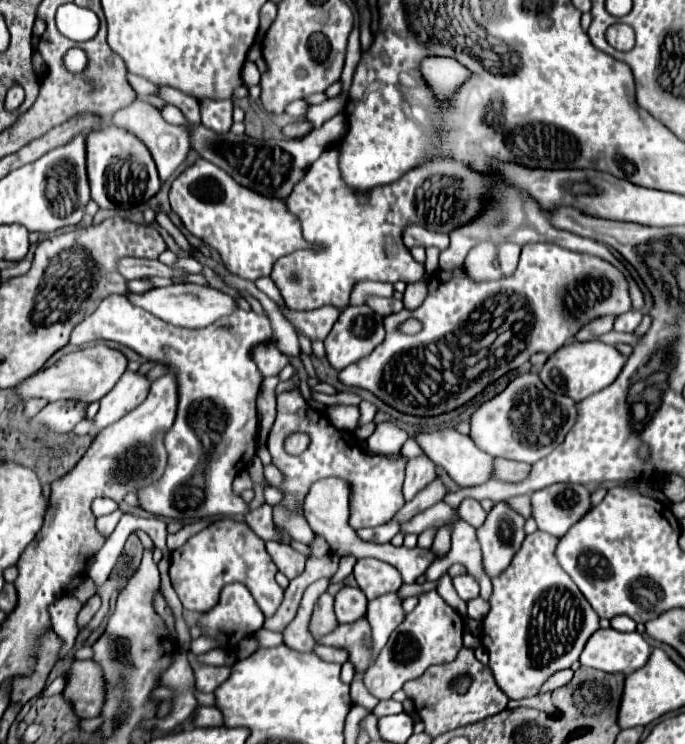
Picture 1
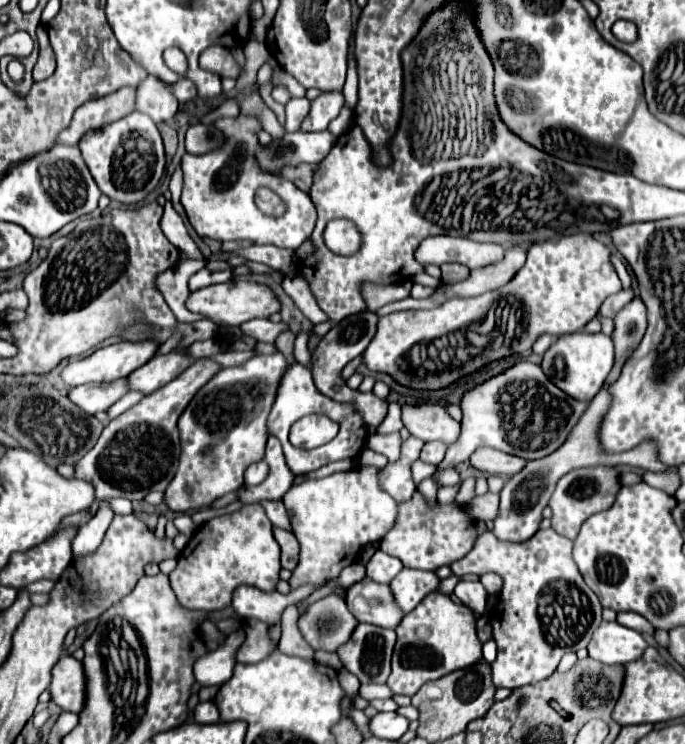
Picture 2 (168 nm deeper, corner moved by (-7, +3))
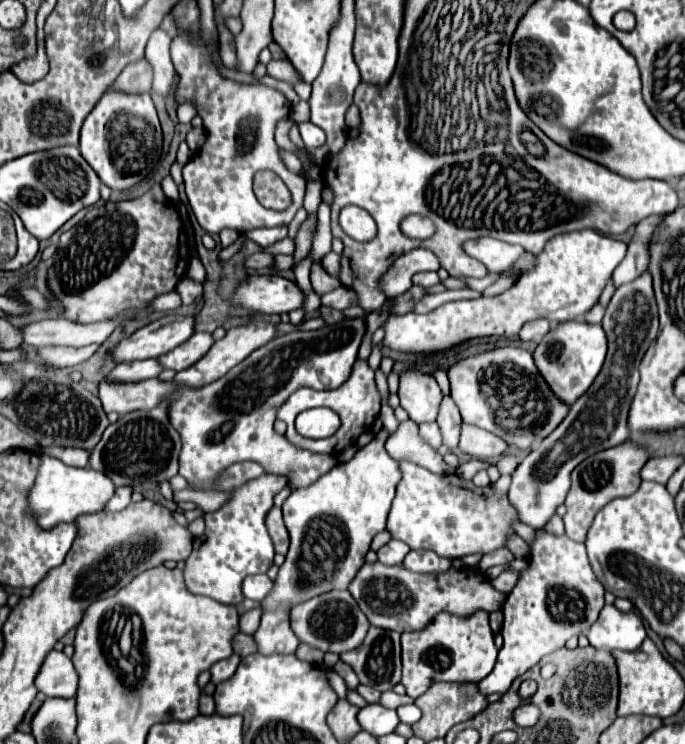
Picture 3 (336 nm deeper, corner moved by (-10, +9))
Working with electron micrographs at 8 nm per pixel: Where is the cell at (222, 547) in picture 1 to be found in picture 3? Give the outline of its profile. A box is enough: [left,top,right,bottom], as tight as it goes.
[184,475,286,605]

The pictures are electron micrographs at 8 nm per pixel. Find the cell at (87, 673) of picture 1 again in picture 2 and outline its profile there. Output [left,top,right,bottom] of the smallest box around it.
[49,655,85,713]

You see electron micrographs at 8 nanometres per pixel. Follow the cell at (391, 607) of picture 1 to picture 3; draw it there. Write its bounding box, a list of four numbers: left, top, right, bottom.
[404,551,452,573]

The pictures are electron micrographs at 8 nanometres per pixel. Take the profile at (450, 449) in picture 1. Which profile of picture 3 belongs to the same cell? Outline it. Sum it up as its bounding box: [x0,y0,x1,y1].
[400,371,442,423]

